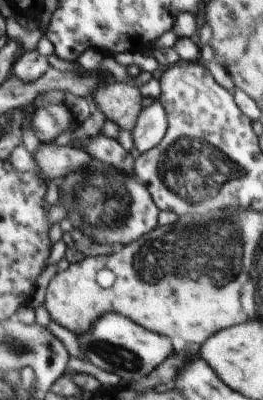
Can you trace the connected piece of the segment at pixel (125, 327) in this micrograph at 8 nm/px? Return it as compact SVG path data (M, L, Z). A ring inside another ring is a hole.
M102 314L85 334L77 336L84 357L92 365L115 373L121 381L137 382L173 355L170 338L151 332L120 314Z

